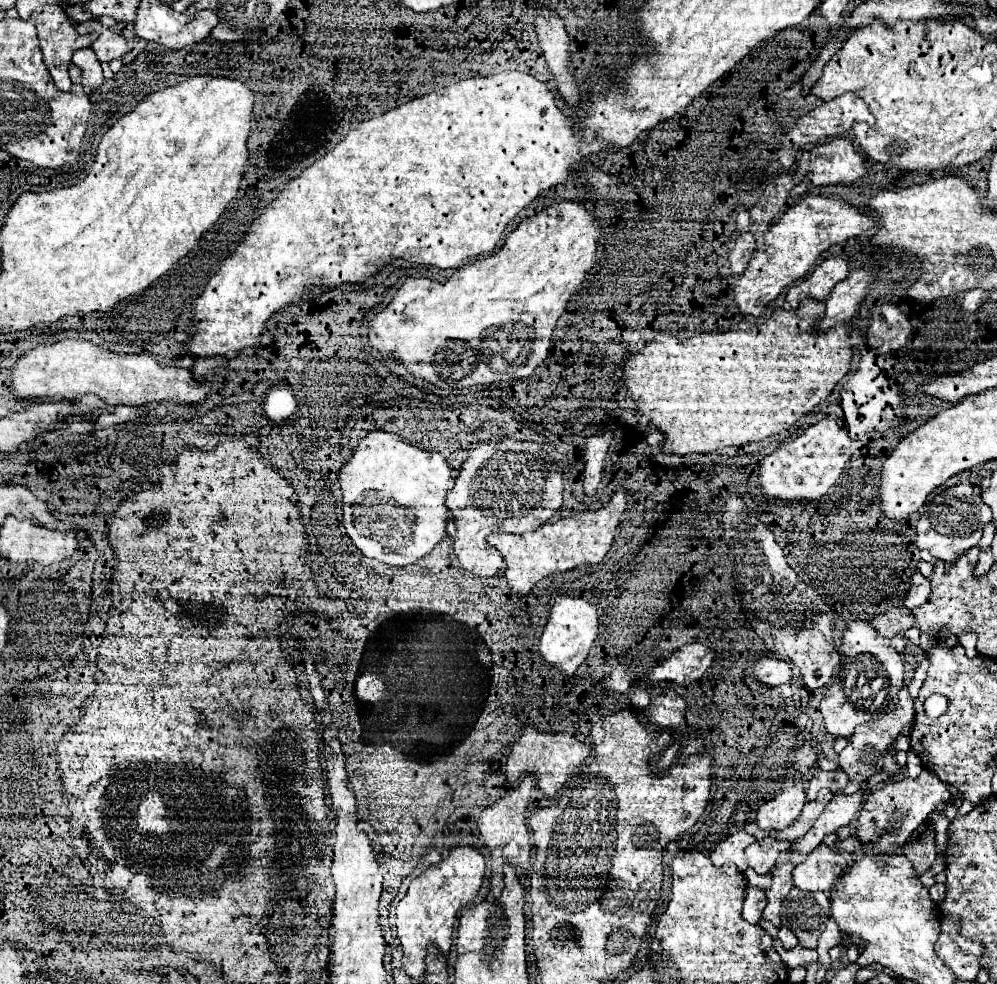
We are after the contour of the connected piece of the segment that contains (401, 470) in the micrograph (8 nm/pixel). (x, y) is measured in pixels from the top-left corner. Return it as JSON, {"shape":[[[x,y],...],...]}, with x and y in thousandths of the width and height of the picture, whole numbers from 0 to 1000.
{"shape":[[[375,437],[369,443],[365,443],[353,461],[351,470],[343,474],[339,480],[339,490],[343,496],[345,510],[349,512],[361,512],[363,498],[373,498],[373,504],[379,500],[379,508],[383,512],[383,500],[387,504],[395,504],[403,508],[407,502],[409,506],[409,524],[413,528],[449,528],[451,518],[447,516],[447,500],[455,494],[457,478],[449,472],[449,467],[437,459],[437,457],[423,457],[399,441]]]}

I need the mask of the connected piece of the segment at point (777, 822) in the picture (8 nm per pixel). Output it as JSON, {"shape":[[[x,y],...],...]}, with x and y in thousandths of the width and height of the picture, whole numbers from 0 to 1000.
{"shape":[[[792,797],[784,801],[774,813],[762,817],[758,825],[758,837],[768,843],[782,843],[794,837],[808,813],[808,805],[802,797]]]}

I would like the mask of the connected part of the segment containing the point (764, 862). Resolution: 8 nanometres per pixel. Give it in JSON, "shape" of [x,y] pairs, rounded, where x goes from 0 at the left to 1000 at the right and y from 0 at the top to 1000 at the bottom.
{"shape":[[[768,852],[768,854],[764,854],[764,856],[756,856],[754,860],[748,862],[750,878],[752,878],[758,886],[762,886],[762,888],[772,886],[772,882],[776,880],[780,868],[782,868],[782,864],[780,864],[780,860],[776,858],[776,854],[772,854],[772,852]]]}

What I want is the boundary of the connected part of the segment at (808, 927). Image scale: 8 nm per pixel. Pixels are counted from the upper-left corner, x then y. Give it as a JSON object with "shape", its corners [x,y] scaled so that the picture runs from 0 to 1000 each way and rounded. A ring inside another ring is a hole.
{"shape":[[[794,902],[790,915],[786,915],[782,931],[784,939],[798,949],[802,961],[818,963],[832,933],[830,911],[826,907],[806,907],[802,902]]]}

